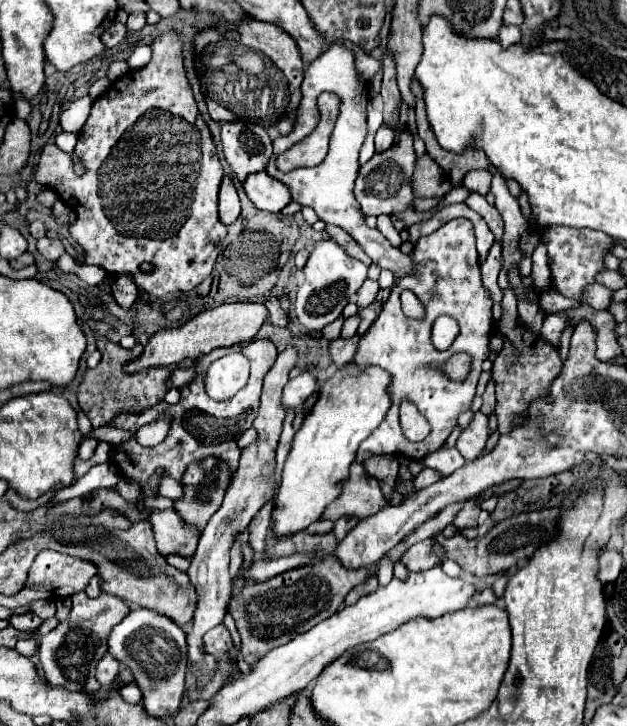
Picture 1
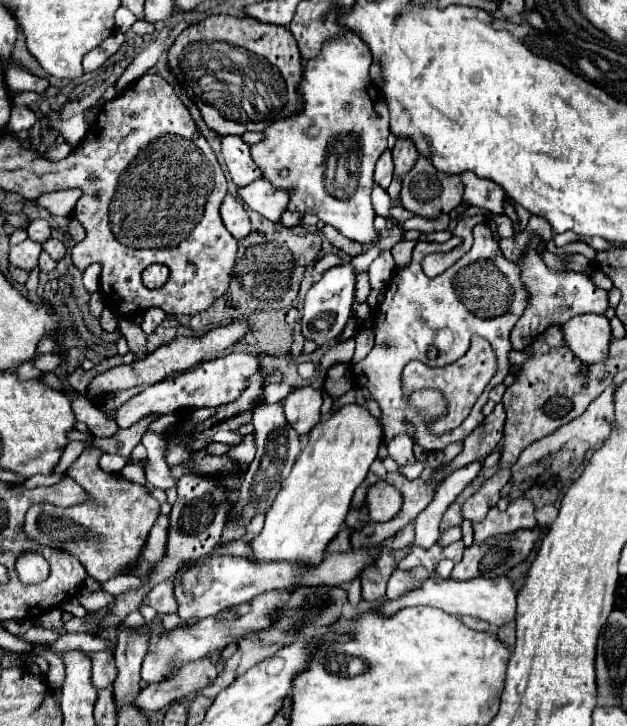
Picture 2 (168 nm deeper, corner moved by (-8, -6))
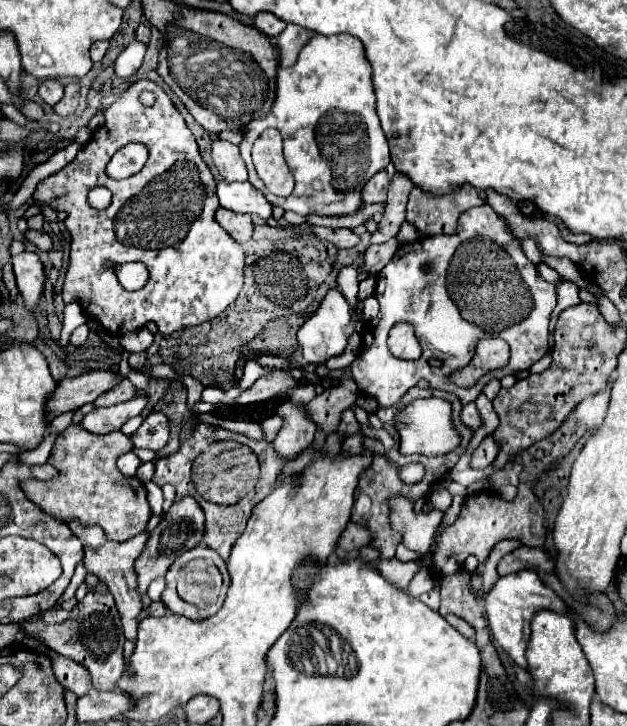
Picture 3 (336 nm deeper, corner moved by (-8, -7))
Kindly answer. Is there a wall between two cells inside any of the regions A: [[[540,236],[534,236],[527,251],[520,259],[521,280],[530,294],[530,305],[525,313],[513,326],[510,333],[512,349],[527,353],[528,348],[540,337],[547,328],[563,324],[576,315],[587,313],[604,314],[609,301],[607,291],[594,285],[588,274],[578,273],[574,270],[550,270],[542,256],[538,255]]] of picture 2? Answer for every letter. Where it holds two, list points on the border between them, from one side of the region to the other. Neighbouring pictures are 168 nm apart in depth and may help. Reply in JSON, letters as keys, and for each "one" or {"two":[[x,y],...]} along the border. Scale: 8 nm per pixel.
{"A":"one"}

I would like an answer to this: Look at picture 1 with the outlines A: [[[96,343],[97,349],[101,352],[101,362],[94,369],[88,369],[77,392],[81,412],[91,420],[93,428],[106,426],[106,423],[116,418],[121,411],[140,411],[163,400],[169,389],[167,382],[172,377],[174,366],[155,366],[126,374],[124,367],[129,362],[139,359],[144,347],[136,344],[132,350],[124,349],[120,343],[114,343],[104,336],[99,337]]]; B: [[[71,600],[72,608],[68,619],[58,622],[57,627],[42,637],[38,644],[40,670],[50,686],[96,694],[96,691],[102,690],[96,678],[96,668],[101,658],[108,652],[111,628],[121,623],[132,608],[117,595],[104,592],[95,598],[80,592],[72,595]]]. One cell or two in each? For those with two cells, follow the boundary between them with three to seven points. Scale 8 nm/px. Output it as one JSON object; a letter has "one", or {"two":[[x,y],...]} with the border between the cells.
{"A":"one","B":"one"}

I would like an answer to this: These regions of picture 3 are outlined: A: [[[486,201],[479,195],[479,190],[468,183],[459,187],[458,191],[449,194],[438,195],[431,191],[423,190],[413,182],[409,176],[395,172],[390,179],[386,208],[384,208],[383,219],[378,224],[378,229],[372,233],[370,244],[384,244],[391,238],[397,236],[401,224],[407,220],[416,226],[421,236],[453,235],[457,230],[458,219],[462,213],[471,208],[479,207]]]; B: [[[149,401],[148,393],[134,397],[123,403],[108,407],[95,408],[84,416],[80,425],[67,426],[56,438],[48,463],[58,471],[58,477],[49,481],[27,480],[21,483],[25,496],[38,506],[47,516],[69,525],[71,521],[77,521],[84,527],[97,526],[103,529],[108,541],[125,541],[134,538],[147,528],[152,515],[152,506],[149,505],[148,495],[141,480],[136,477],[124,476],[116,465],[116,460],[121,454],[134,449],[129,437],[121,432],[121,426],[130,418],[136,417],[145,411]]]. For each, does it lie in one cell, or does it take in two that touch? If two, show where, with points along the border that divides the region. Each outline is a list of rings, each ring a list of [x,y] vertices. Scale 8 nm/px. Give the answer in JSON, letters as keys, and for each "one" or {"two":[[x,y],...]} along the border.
{"A":{"two":[[414,185],[408,193],[405,204],[406,219]]},"B":{"two":[[79,425],[94,433],[119,431]]}}

